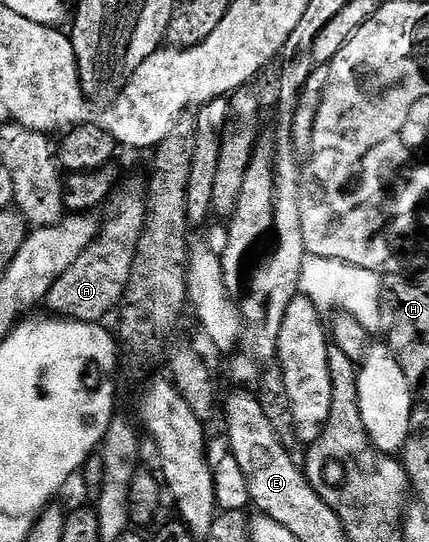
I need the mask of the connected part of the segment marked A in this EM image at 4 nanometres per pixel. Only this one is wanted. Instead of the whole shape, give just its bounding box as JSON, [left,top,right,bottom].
[45,179,148,323]

